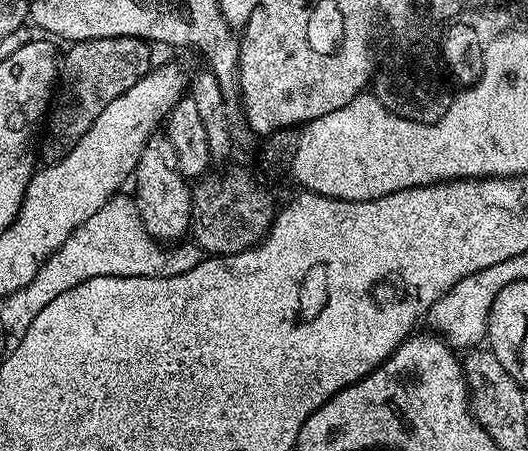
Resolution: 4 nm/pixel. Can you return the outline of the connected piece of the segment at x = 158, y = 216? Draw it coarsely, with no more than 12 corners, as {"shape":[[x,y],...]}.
{"shape":[[154,135],[136,164],[134,200],[149,235],[176,243],[192,189],[174,145]]}

